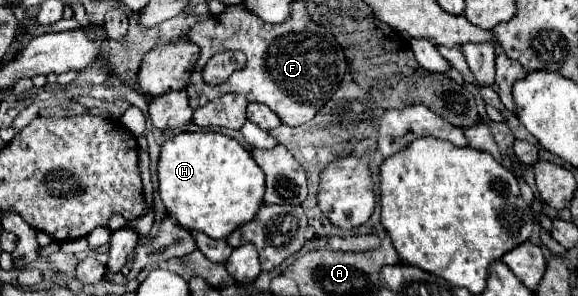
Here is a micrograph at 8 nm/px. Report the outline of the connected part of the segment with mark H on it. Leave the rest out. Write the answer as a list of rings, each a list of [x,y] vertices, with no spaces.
[[[179,133],[163,143],[159,159],[159,195],[181,227],[195,233],[197,249],[215,263],[225,263],[231,247],[223,239],[249,223],[263,205],[265,175],[251,153],[233,137],[221,133]]]

